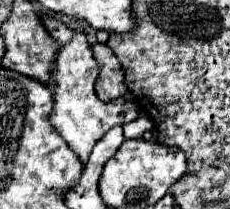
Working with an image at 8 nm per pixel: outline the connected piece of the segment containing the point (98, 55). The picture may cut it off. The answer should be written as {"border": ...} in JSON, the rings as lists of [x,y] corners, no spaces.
{"border":[[[96,44],[94,46],[94,58],[100,64],[100,76],[96,80],[96,94],[100,100],[110,102],[128,92],[124,82],[124,70],[118,62],[118,58],[112,54],[108,46]]]}

